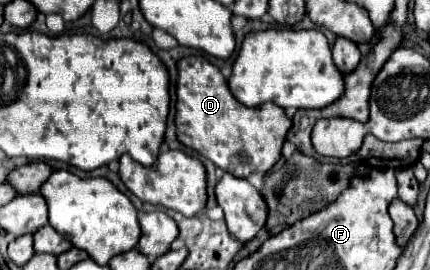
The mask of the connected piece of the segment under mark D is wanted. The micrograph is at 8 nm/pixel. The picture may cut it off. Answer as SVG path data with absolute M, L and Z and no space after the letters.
M203 55L183 57L179 63L177 79L177 137L187 147L211 159L219 169L247 179L253 173L269 173L281 159L281 147L287 139L291 119L275 103L261 107L241 105L229 91L223 73L209 63Z

